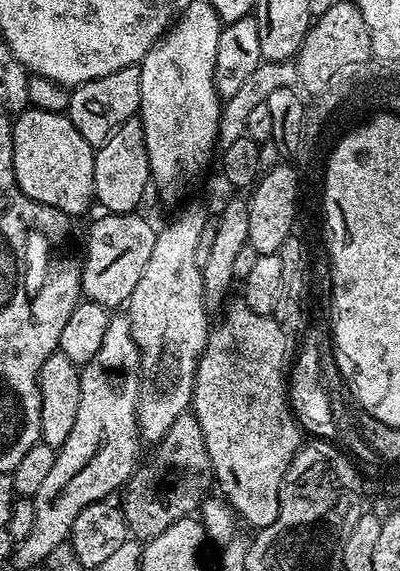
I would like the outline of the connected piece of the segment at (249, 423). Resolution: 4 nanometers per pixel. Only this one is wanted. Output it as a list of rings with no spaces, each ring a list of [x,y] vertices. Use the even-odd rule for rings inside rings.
[[[243,301],[232,303],[220,312],[221,320],[212,324],[205,352],[197,366],[191,413],[203,429],[203,441],[207,441],[213,477],[216,486],[221,486],[220,494],[242,524],[250,523],[253,529],[260,529],[271,525],[271,521],[279,517],[281,486],[303,442],[303,431],[294,418],[287,394],[287,380],[295,358],[295,343],[293,345],[289,340],[285,332],[288,330],[274,316],[255,313],[255,309]]]

